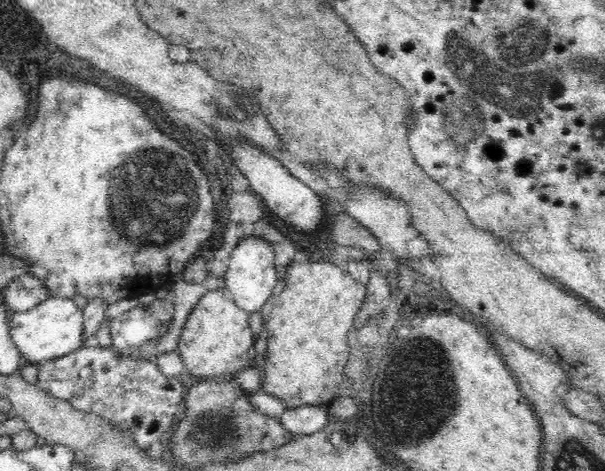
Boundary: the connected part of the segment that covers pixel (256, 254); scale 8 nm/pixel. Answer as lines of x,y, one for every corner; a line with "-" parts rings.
247,234
235,245
231,251
230,263
225,274
226,287
230,290
235,306
251,314
261,310
263,304
267,304
275,288
275,282
277,282
275,259
271,243
255,235

